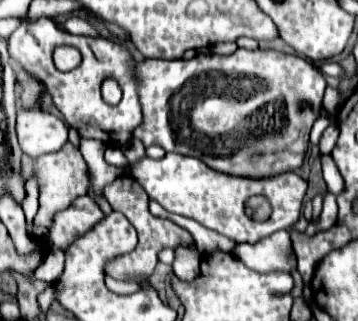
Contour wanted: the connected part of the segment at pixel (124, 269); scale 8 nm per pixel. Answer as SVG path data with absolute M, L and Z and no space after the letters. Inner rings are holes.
M120 176L116 182L108 184L106 190L104 190L104 196L106 200L110 202L110 206L118 212L124 212L124 216L130 220L130 224L136 228L138 232L138 246L134 248L132 254L126 254L118 260L112 260L110 266L108 266L108 276L116 278L116 280L132 280L132 278L148 278L152 272L154 272L154 266L156 266L156 260L158 260L158 252L162 248L176 248L178 244L192 244L192 236L176 226L174 222L170 220L160 220L156 216L150 214L148 210L148 196L144 192L144 188L130 176Z

